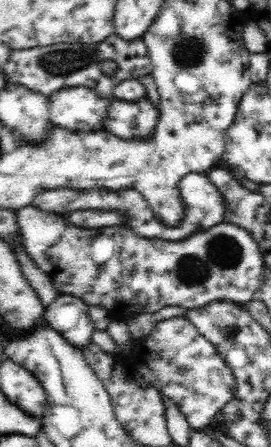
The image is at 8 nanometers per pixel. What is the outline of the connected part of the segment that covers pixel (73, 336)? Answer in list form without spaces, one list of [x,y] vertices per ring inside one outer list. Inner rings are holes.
[[[61,293],[56,297],[56,302],[62,306],[74,304],[74,308],[80,314],[78,322],[62,322],[60,316],[43,316],[43,318],[53,327],[58,328],[61,334],[75,346],[80,348],[92,343],[92,334],[94,334],[94,319],[92,309],[81,298]]]

